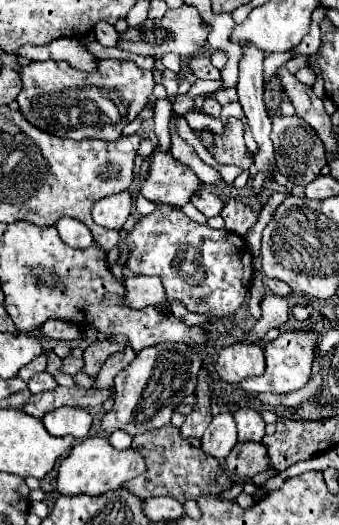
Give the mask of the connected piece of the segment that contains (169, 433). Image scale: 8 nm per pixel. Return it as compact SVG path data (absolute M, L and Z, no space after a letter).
M164 425L150 433L136 435L132 439L132 447L138 453L142 453L142 457L146 461L146 473L132 481L126 481L124 489L130 489L130 493L140 499L168 495L168 497L184 503L188 499L200 497L202 493L222 493L232 487L230 475L220 467L220 463L214 457L208 457L200 449L200 441L180 437L180 429L176 429L172 425Z

